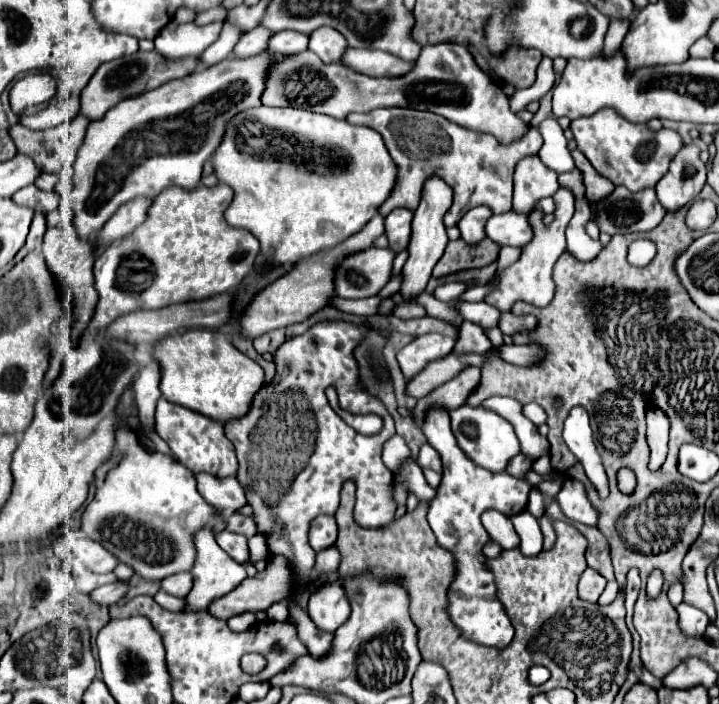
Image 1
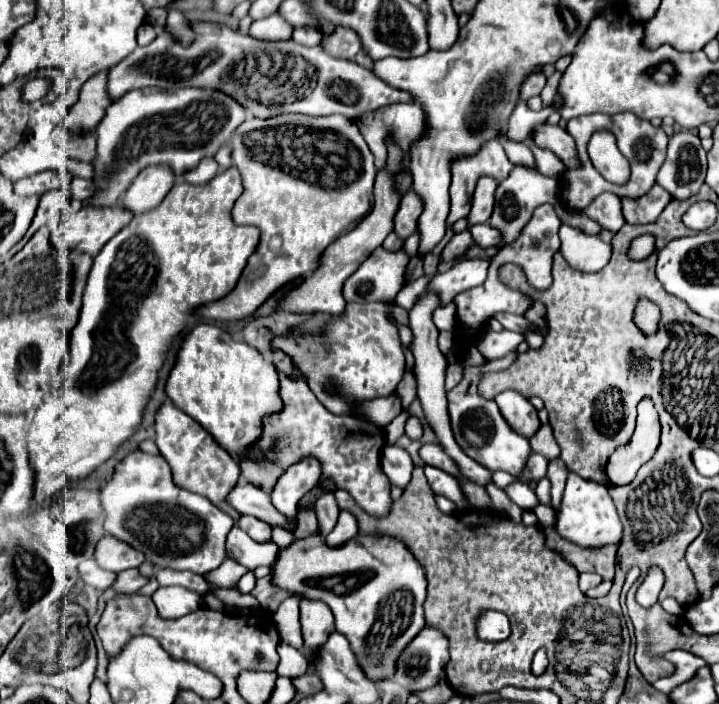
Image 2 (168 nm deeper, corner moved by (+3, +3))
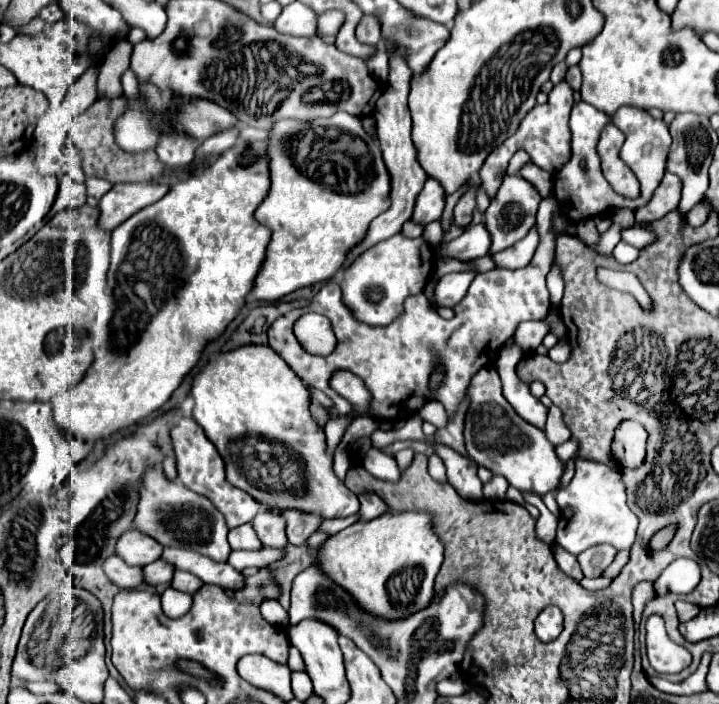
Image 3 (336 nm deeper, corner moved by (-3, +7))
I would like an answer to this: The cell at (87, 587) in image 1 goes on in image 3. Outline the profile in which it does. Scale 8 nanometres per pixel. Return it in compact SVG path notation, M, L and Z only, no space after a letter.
M119 556L107 558L105 564L103 564L103 570L109 576L109 580L113 584L117 584L119 588L137 588L137 586L141 586L145 582L143 568L127 566L123 562L123 558L119 558Z

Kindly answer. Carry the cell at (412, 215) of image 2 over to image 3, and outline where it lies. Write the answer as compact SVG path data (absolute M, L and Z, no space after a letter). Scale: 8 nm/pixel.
M427 178L421 194L417 196L413 220L421 224L429 224L433 220L441 220L445 208L445 190L435 178Z

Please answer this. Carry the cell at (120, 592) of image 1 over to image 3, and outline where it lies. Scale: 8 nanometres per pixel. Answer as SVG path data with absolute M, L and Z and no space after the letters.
M163 558L147 564L143 568L143 574L145 574L145 584L151 584L151 586L157 586L157 584L169 584L171 578L173 578L173 572L175 572L175 566L165 562Z

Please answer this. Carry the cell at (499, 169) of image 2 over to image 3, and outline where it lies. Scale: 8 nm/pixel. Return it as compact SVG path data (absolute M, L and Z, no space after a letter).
M469 190L455 206L455 226L459 228L467 228L473 220L473 208L475 208L475 190Z

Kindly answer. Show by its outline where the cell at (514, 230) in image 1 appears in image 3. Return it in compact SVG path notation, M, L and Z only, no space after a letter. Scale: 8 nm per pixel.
M473 224L459 238L443 242L439 252L441 258L457 258L461 262L469 262L485 256L489 252L489 246L491 246L491 236L485 224Z

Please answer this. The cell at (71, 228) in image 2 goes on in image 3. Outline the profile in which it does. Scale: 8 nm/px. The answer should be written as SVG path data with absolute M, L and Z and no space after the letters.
M129 182L115 184L99 202L99 228L113 230L127 218L131 218L137 210L143 210L149 204L155 204L169 190L169 184L159 182Z

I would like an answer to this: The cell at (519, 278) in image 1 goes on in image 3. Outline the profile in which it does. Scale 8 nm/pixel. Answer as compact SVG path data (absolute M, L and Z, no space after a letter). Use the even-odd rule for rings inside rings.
M547 198L539 206L537 228L541 242L529 266L521 270L495 268L491 272L479 272L473 284L469 286L469 292L463 298L463 302L453 306L455 316L451 320L441 318L437 310L429 304L425 294L417 294L407 298L405 314L401 314L389 326L385 328L365 326L357 322L341 302L341 288L337 280L329 280L319 290L319 294L315 294L309 306L291 310L269 326L269 346L279 356L285 358L285 362L305 384L323 390L335 402L335 410L341 416L351 414L353 406L349 400L345 400L329 386L329 378L337 370L349 370L363 380L373 400L379 402L379 420L401 420L411 416L413 410L409 410L407 404L409 398L413 396L415 396L415 412L421 410L427 402L437 400L445 406L447 416L453 418L461 400L467 396L467 386L471 384L471 378L481 368L491 366L495 362L505 342L513 338L519 322L541 320L551 310L545 276L551 270L555 254L555 230L551 226L555 210L557 210L555 198ZM307 312L317 312L331 320L333 332L337 336L337 348L329 356L313 356L305 352L303 346L297 342L293 334L293 324L299 316ZM493 338L495 346L491 344ZM437 366L443 368L445 378L439 388L429 388L429 378Z

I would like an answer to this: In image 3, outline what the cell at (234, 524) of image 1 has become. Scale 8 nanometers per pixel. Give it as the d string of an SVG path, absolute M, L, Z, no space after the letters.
M261 510L255 520L253 528L263 542L263 546L269 548L285 548L287 546L287 534L285 534L285 518L267 510Z

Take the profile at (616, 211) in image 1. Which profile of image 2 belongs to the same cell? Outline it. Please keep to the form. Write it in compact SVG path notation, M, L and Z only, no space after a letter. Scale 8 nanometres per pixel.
M655 184L641 198L621 198L623 218L627 224L651 224L659 218L659 214L665 210L669 202L669 192L661 190L661 186Z

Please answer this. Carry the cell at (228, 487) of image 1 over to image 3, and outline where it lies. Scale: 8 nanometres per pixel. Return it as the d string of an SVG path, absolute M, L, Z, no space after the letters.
M285 510L281 516L287 520L287 538L295 546L305 546L309 536L317 532L323 522L317 514L305 514L299 510Z

